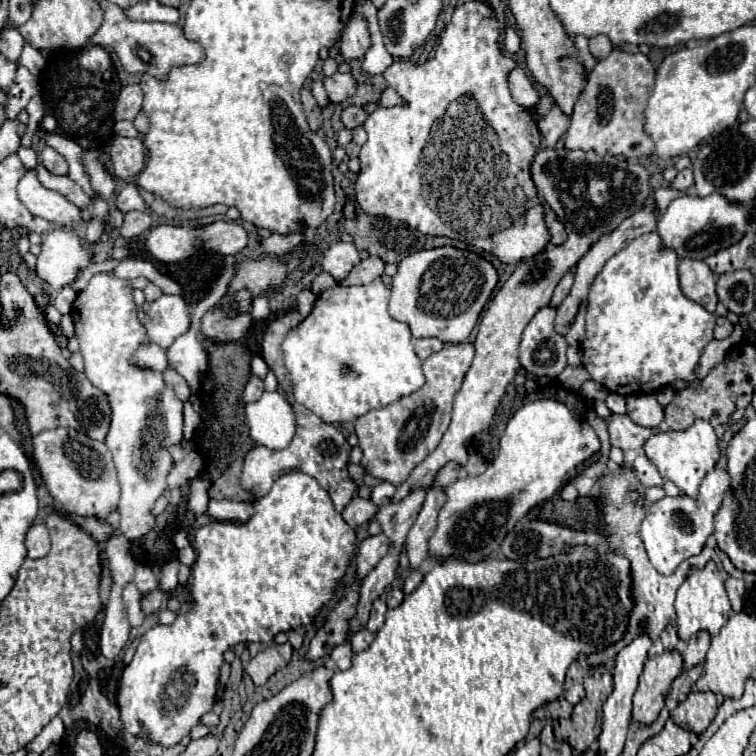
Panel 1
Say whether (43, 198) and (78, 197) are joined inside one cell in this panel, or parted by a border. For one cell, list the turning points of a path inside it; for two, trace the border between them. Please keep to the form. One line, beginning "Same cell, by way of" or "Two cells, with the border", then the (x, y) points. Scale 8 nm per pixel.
Two cells, with the border (36, 168), (38, 179), (40, 179), (42, 185), (45, 185), (48, 189), (58, 191), (70, 203), (73, 203), (84, 212)

